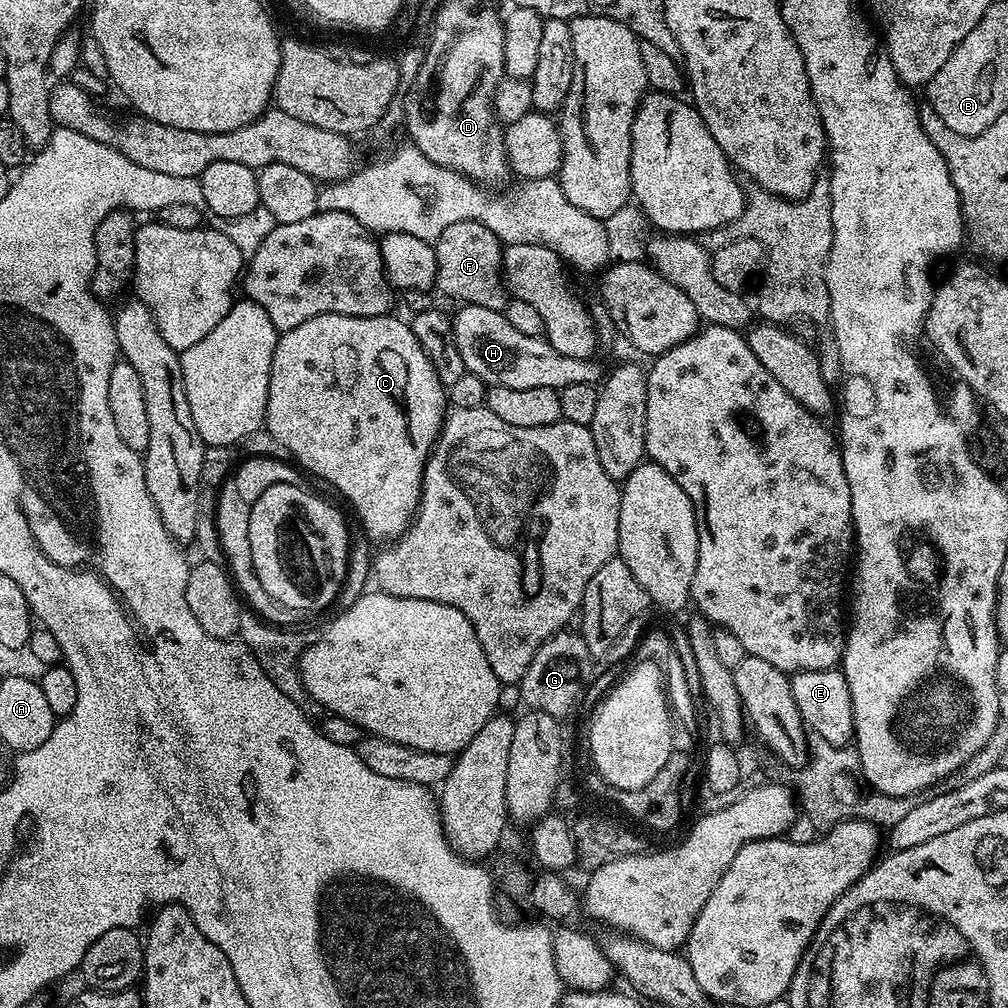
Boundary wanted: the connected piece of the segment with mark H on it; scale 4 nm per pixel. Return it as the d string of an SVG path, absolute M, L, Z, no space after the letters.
M464 304L451 317L452 334L451 343L456 345L460 361L464 363L464 371L470 374L478 374L484 383L491 386L510 386L510 390L538 390L539 388L561 389L566 386L575 386L577 382L583 384L599 385L602 380L602 371L600 372L599 359L593 358L570 358L566 354L558 354L554 346L544 336L531 336L522 334L522 330L514 330L510 326L507 315L501 310L490 310L486 306L474 306L473 304Z

